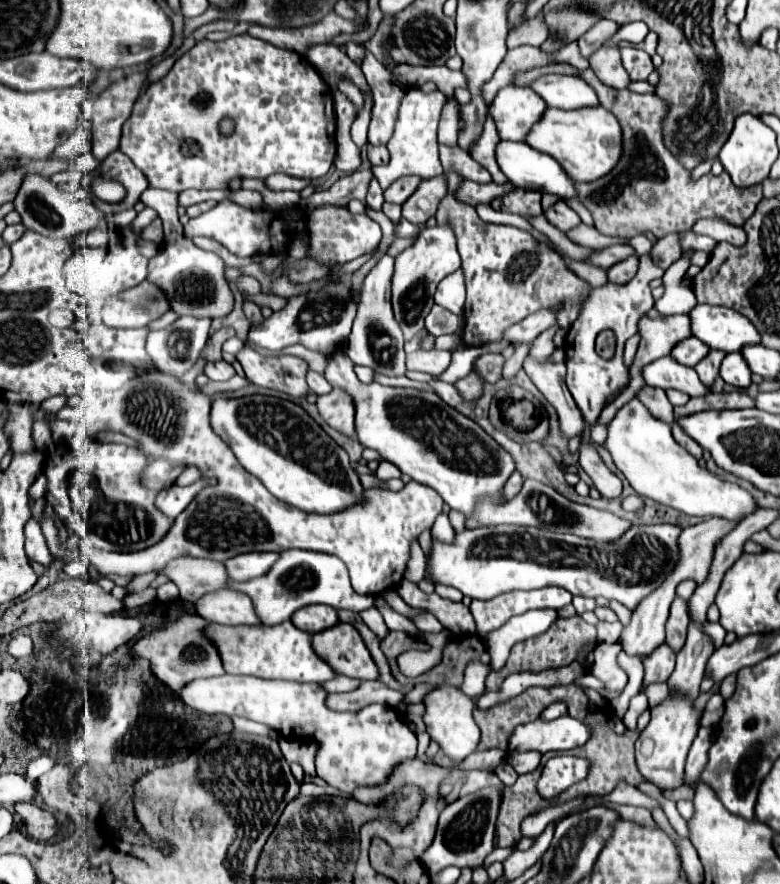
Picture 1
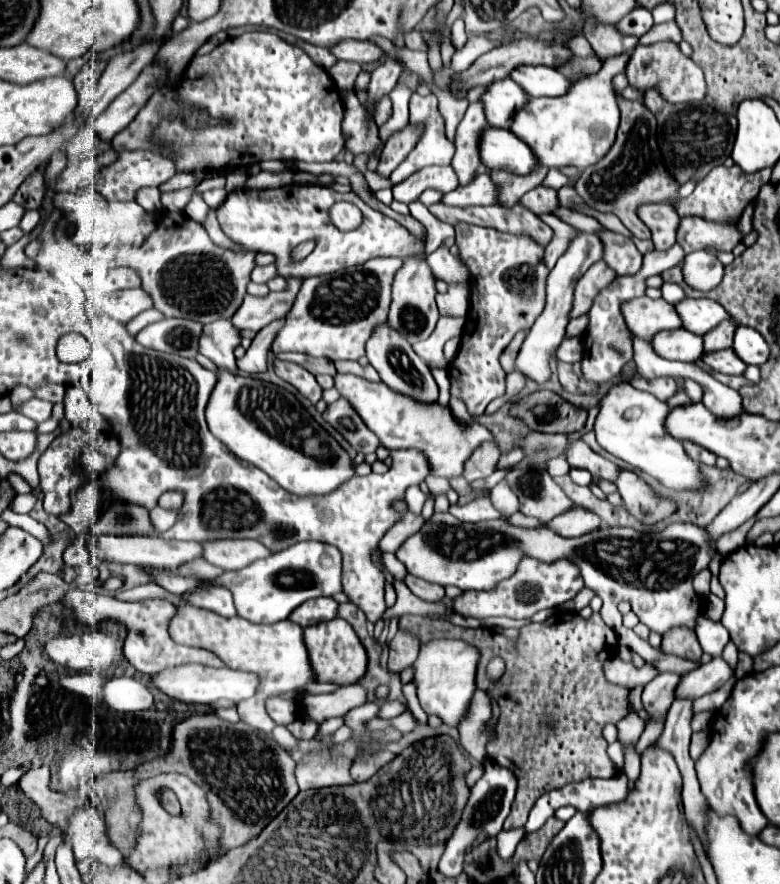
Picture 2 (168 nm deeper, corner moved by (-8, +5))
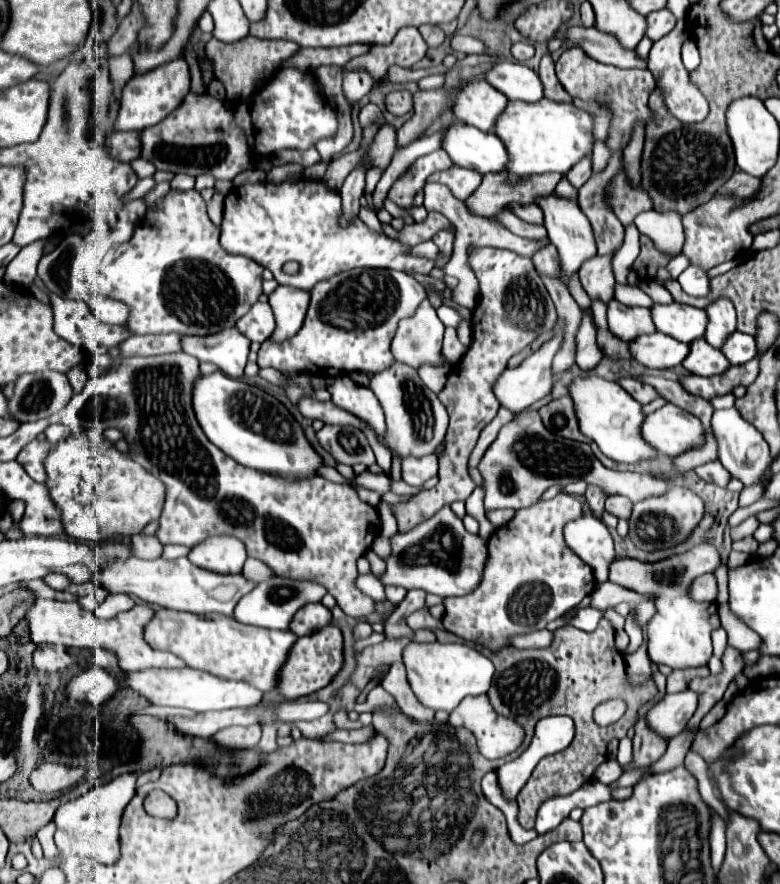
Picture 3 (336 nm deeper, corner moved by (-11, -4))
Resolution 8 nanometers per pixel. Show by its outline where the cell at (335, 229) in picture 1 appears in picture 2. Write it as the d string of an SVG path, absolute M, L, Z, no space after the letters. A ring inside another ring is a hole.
M288 184L268 190L248 190L240 188L226 196L224 204L216 210L224 234L234 242L252 252L268 252L276 256L276 270L282 278L302 278L320 276L336 272L354 264L364 264L378 256L396 256L406 260L410 254L424 254L424 242L412 236L396 220L372 210L356 194L338 194L328 186L318 184ZM334 202L356 204L364 220L356 230L342 232L330 220L330 208ZM306 240L316 240L316 246L308 258L302 262L292 262L290 252L294 246Z

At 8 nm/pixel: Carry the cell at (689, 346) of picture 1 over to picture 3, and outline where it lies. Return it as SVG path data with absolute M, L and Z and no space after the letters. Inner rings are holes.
M663 333L643 335L641 339L635 339L631 347L633 347L633 355L637 355L637 363L649 369L677 367L689 355L687 343L681 343Z

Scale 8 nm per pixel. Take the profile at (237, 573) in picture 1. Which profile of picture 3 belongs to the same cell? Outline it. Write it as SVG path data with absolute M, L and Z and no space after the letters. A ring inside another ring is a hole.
M233 537L205 539L205 543L193 547L189 553L189 561L195 563L197 567L223 575L241 573L245 559L247 559L245 545Z

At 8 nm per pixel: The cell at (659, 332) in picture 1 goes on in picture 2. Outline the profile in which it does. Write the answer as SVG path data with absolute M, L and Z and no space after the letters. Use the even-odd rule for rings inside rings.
M642 296L624 302L622 316L626 318L626 326L630 326L630 332L648 342L660 330L674 330L682 326L674 306L662 298L652 300L648 296Z

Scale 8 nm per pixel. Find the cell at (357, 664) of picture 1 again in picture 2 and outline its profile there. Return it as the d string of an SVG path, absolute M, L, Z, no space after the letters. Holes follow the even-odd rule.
M334 618L330 622L322 622L322 624L304 628L304 642L306 642L306 650L310 652L310 666L314 666L314 678L318 682L346 686L346 684L358 682L364 676L368 656L366 656L364 646L360 644L358 636L354 634L352 626L346 620Z

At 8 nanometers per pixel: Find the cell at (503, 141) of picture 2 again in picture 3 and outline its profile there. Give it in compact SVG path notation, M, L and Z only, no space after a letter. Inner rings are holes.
M471 125L449 127L443 139L443 149L455 165L473 169L481 175L507 171L509 153L495 133L479 131Z

